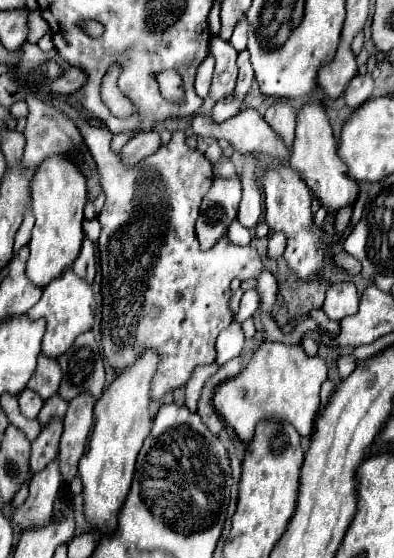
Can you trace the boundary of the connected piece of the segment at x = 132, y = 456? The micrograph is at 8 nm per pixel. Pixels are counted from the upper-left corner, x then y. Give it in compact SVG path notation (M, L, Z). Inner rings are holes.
M153 349L143 351L131 367L115 375L113 383L103 391L101 399L95 401L95 409L93 409L95 423L91 435L87 437L83 457L79 459L79 473L83 479L87 521L103 533L105 531L111 533L117 527L117 517L133 479L137 453L151 429L149 393L151 393L153 373L157 371L159 363L161 357L157 355L157 351Z

